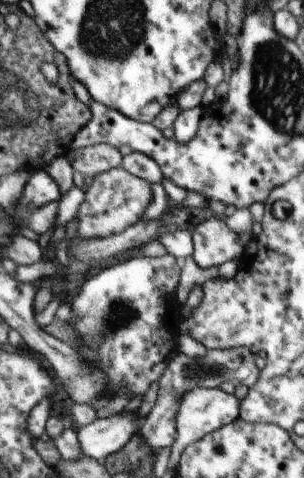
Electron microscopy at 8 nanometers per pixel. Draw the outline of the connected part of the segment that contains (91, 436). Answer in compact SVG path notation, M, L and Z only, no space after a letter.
M134 404L119 415L95 419L91 424L79 427L77 440L83 457L98 461L120 451L138 433L143 420L136 418L135 408Z

